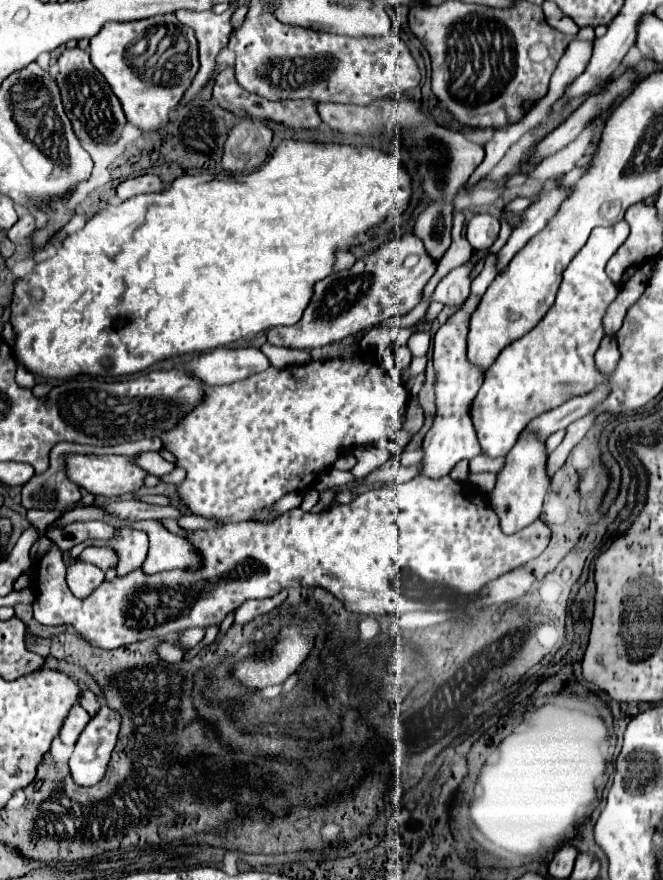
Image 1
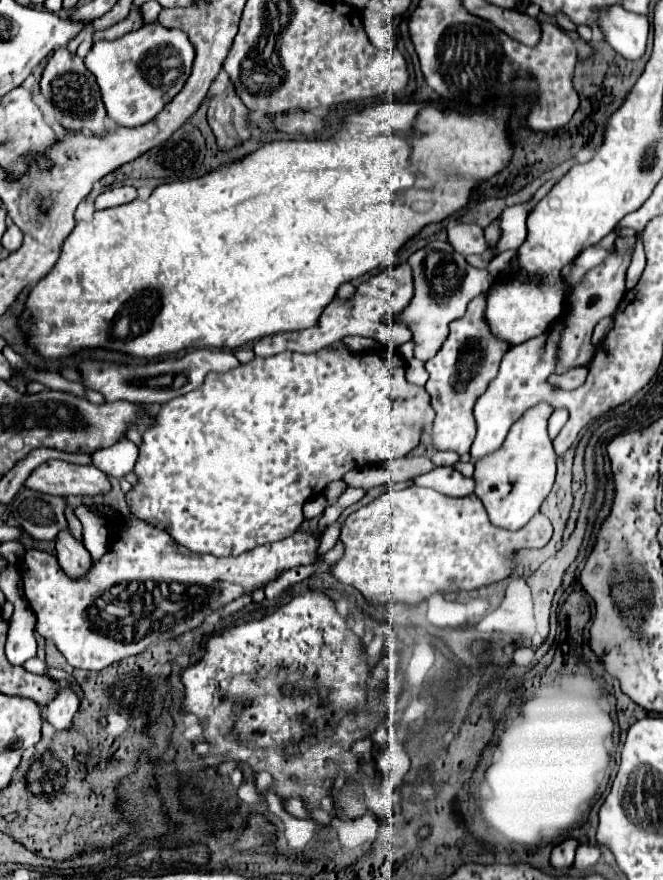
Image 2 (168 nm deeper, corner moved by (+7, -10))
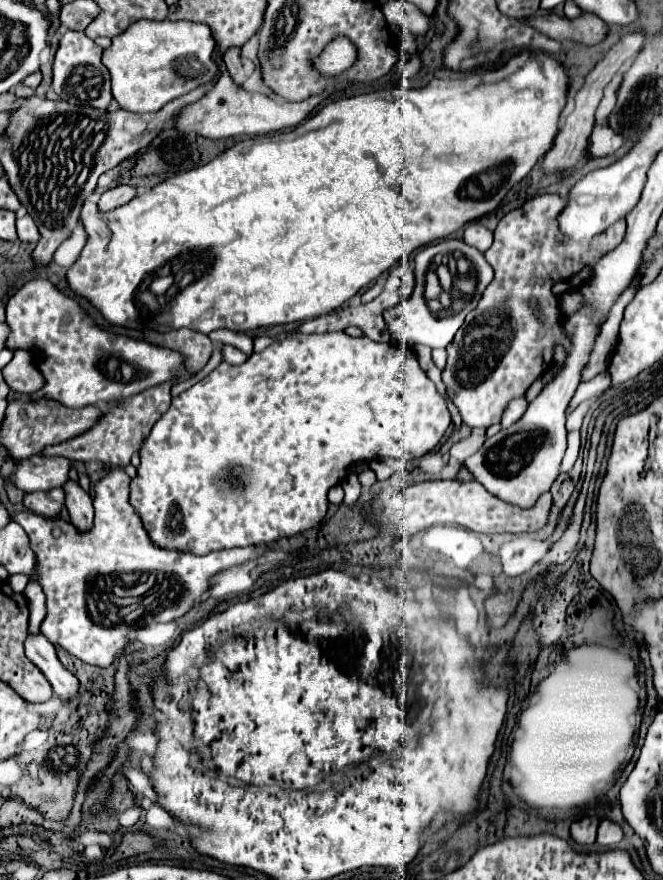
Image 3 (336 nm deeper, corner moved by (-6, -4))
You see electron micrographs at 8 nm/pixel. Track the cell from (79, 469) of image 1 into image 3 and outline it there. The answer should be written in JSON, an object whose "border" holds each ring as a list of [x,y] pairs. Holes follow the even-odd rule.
{"border":[[[36,454],[30,460],[20,460],[10,480],[24,492],[52,490],[68,482],[68,472],[72,468],[74,468],[74,460],[70,458],[64,456],[46,458]]]}

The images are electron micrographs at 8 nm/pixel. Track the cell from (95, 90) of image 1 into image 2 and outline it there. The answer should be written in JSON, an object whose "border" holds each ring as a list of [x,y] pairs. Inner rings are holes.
{"border":[[[65,46],[57,48],[53,52],[53,56],[49,58],[49,62],[43,70],[43,76],[41,76],[41,94],[53,104],[55,116],[61,126],[65,126],[69,130],[85,132],[85,134],[89,132],[95,136],[105,134],[103,118],[107,112],[105,112],[103,100],[101,100],[99,86],[97,86],[93,74],[85,68],[85,62],[77,54],[71,54]]]}

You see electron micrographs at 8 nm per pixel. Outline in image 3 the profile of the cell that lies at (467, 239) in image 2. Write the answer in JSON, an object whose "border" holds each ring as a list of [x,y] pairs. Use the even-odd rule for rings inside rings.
{"border":[[[468,222],[464,226],[464,242],[478,248],[480,252],[486,252],[492,246],[492,232],[480,222]]]}

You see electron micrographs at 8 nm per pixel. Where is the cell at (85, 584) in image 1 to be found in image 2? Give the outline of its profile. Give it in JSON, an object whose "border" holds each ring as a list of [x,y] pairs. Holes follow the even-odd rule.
{"border":[[[69,528],[61,530],[61,534],[57,534],[55,544],[57,544],[55,550],[57,550],[61,568],[71,578],[81,578],[89,570],[89,564],[91,564],[91,554],[85,550],[85,546],[81,542],[77,542],[77,538],[73,538]]]}

